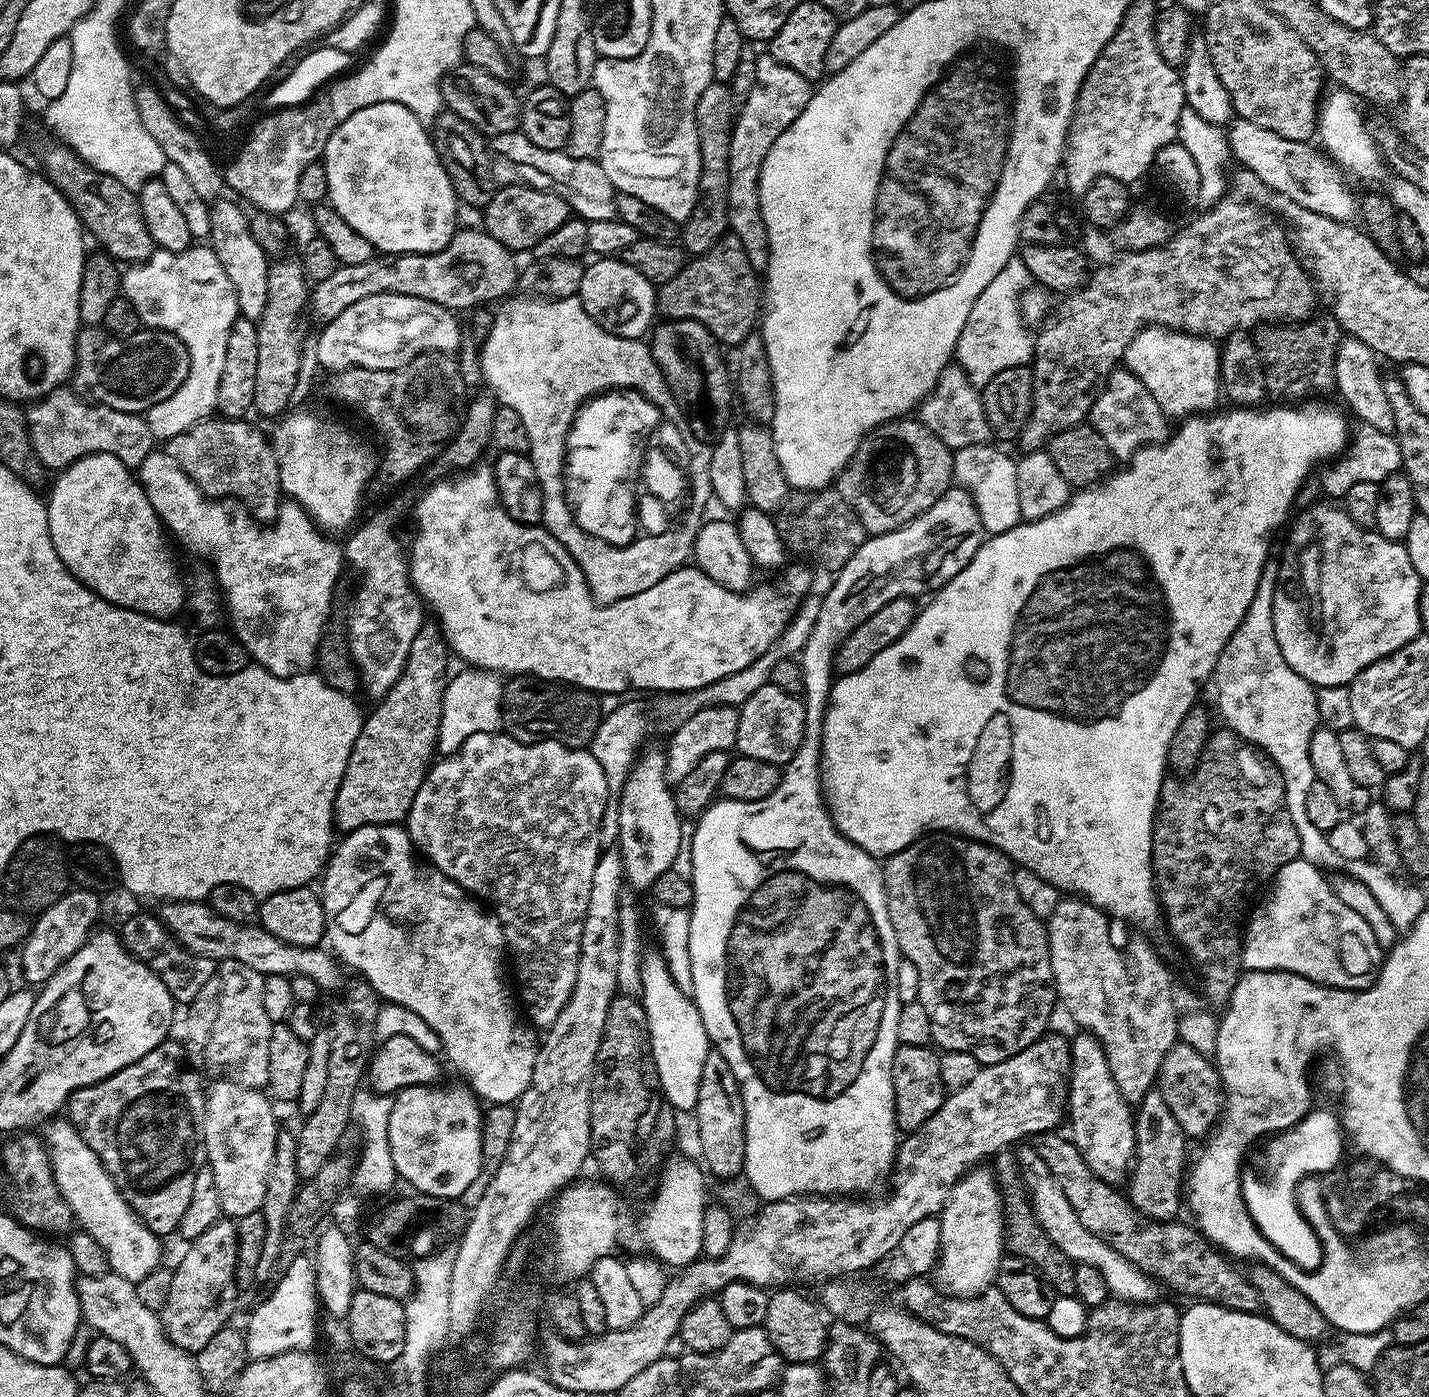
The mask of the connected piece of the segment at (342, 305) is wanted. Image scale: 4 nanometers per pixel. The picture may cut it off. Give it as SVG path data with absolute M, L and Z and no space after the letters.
M466 228L456 231L450 238L448 245L437 252L403 252L397 256L393 256L391 254L374 254L370 262L358 262L354 266L350 266L349 264L340 264L334 270L334 274L330 274L330 278L322 278L321 280L315 281L314 287L311 289L308 298L308 308L310 309L311 315L313 312L313 314L320 319L320 322L327 322L334 318L338 318L338 314L342 314L342 310L346 310L350 306L354 306L354 302L362 302L362 298L372 298L374 294L386 294L389 292L390 294L406 294L410 298L426 298L426 302L434 302L438 306L442 306L449 310L457 310L456 308L471 310L477 305L491 305L493 303L492 300L496 300L495 302L503 301L505 298L511 297L513 293L517 291L522 268L519 263L516 265L515 259L517 260L517 257L514 255L512 249L502 246L502 242L498 242L498 238L494 238L489 234L489 232L474 228Z

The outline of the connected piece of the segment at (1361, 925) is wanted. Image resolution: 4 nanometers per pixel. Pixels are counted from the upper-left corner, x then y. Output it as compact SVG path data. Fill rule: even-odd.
M1301 858L1286 862L1272 877L1267 892L1268 897L1251 909L1242 932L1244 949L1240 951L1240 963L1247 971L1293 972L1325 988L1350 990L1368 988L1376 981L1382 963L1378 938L1374 938L1374 930L1370 930L1366 918L1354 914L1354 910L1334 894L1329 877L1319 867Z

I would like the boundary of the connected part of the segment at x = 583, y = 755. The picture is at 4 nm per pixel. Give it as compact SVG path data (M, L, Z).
M497 730L490 733L471 734L458 751L437 759L429 767L428 774L424 777L422 786L408 811L406 821L408 837L412 839L419 855L431 867L449 876L454 883L460 885L477 901L487 905L500 920L504 931L504 942L510 953L510 968L512 964L513 970L516 971L517 985L515 984L515 987L518 989L519 999L520 996L524 999L524 1008L529 1016L527 1019L540 1030L547 1030L558 1018L558 1014L562 1014L562 1008L566 1006L574 990L574 978L578 978L582 922L586 918L586 906L590 906L590 882L594 882L594 866L602 851L599 846L599 826L602 825L607 798L606 776L597 759L588 750L568 748L565 744L559 744L557 740L540 740L536 744L524 744L520 740L515 740L513 736Z

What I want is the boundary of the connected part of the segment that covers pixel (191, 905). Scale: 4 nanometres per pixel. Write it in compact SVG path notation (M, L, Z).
M167 901L158 910L161 921L177 942L199 956L206 956L217 962L230 960L241 962L264 976L299 975L313 978L321 991L336 989L342 978L341 965L337 959L323 947L300 947L282 943L259 924L238 924L222 918L201 901Z

